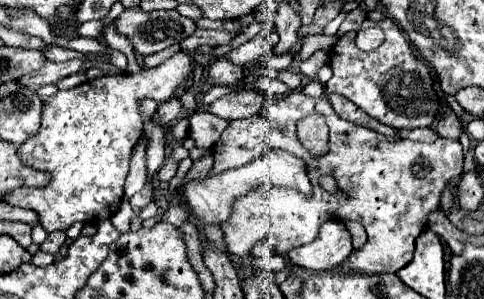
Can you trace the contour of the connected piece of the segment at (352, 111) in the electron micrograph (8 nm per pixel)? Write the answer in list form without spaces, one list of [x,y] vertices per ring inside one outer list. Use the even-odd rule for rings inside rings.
[[[330,95],[330,103],[332,103],[334,111],[346,121],[352,121],[356,125],[364,125],[364,127],[368,127],[368,129],[372,129],[376,133],[382,133],[382,135],[386,135],[390,139],[400,137],[400,135],[396,135],[396,129],[384,127],[384,125],[376,123],[376,119],[368,119],[368,115],[364,115],[364,111],[360,111],[360,107],[356,107],[354,103],[348,103],[348,99],[344,99],[340,95]]]

